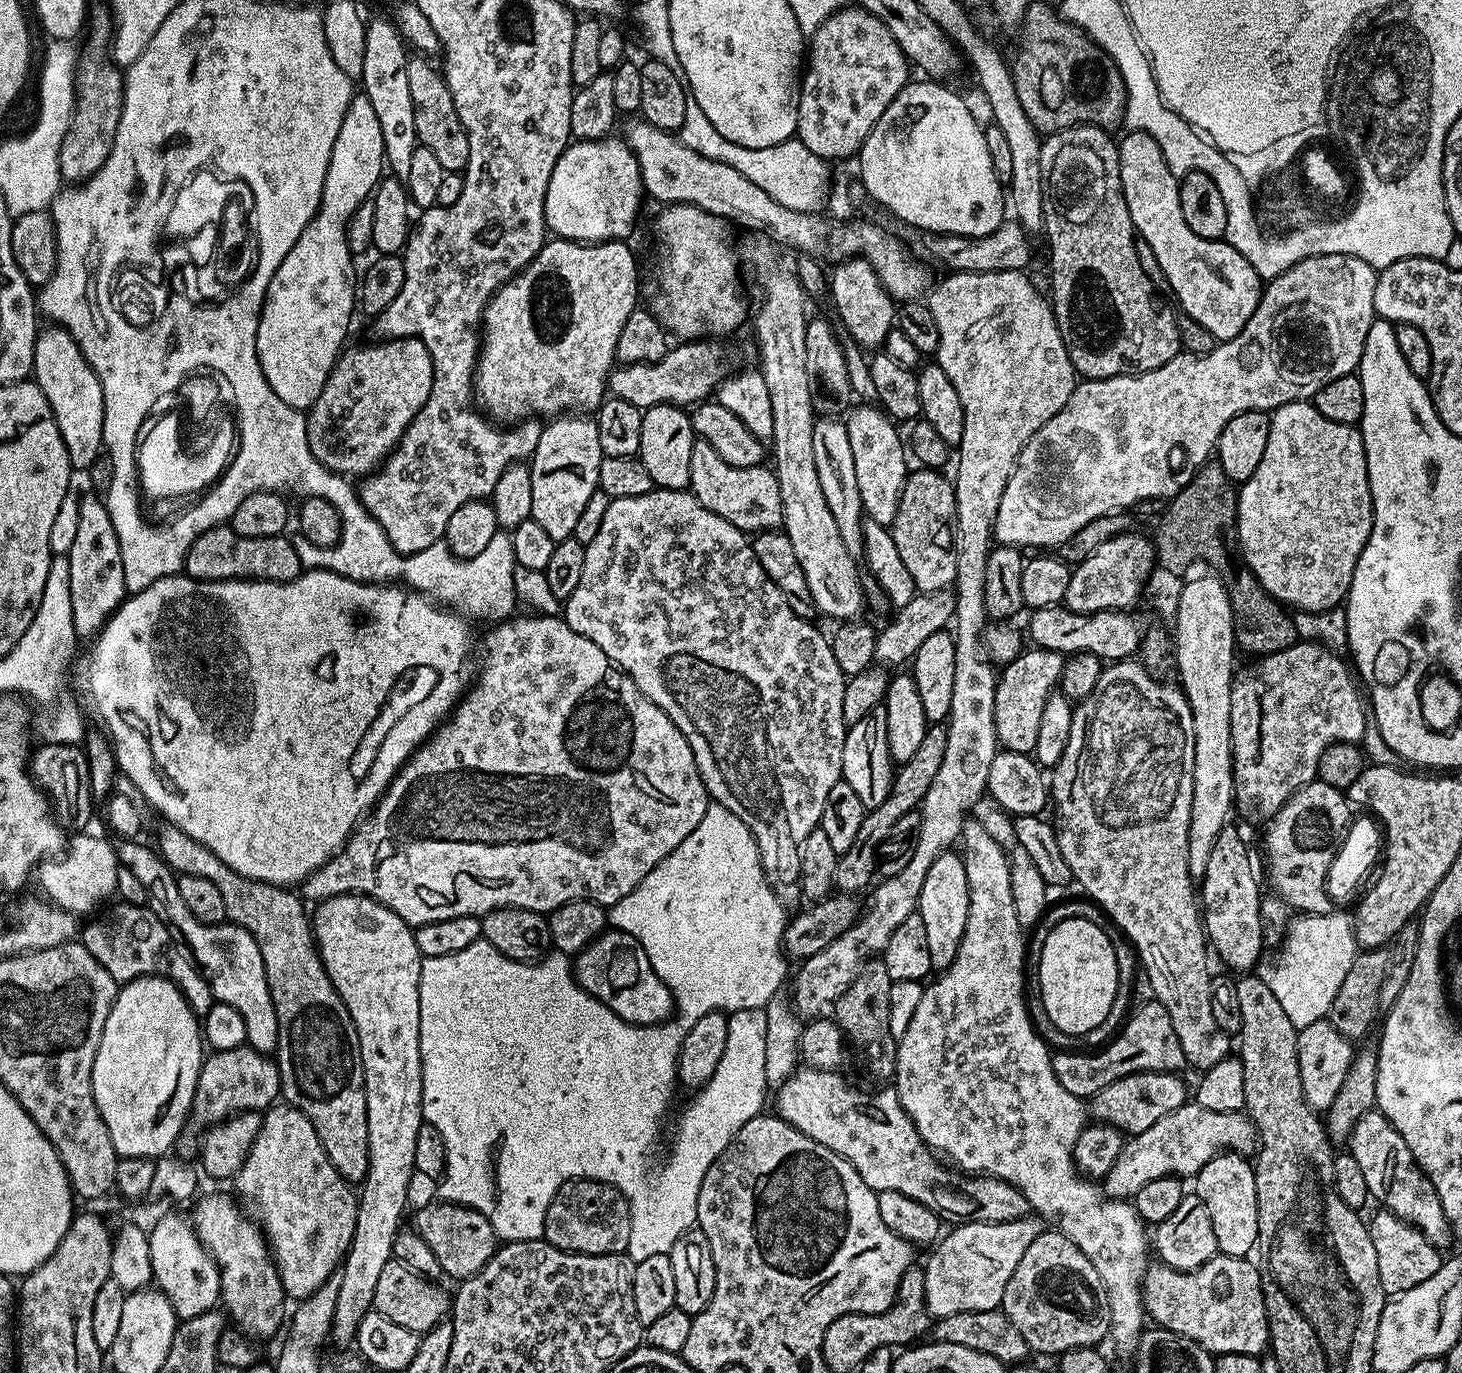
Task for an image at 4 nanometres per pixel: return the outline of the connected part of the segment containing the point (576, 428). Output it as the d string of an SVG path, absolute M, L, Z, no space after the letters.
M564 414L545 423L542 438L538 438L538 446L530 457L530 519L543 526L554 541L573 539L578 517L586 510L590 494L600 486L598 470L605 455L602 442L598 442L595 419L584 416L587 415Z

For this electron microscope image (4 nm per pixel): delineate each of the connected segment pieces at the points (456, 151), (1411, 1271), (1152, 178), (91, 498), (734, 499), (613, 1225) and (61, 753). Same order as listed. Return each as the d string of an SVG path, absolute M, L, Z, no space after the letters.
M420 54L408 57L406 78L410 82L410 102L414 106L414 130L419 147L430 150L438 157L439 164L445 172L463 173L470 158L470 138L454 110L454 98L444 80L443 71L432 65L431 59Z
M1376 1210L1372 1220L1367 1221L1368 1233L1374 1242L1374 1254L1378 1257L1378 1278L1382 1278L1385 1297L1401 1296L1406 1290L1414 1290L1421 1282L1426 1282L1441 1266L1441 1249L1435 1248L1414 1226L1410 1226L1393 1212Z
M1135 130L1125 131L1124 141L1119 141L1120 173L1122 174L1122 190L1126 198L1126 206L1130 210L1132 227L1136 229L1139 239L1150 242L1154 255L1158 258L1158 266L1162 266L1162 274L1166 274L1166 282L1170 282L1172 296L1177 300L1179 311L1190 314L1198 326L1210 330L1210 334L1217 342L1234 338L1254 314L1260 301L1262 278L1250 266L1238 250L1228 243L1227 239L1207 240L1198 238L1190 226L1182 218L1182 202L1180 201L1180 180L1170 170L1164 161L1162 146L1150 134Z
M99 495L80 496L78 506L78 531L74 546L70 546L67 558L70 562L70 610L74 614L74 630L77 637L99 636L108 617L126 599L122 574L122 550L118 546L118 534L114 522L110 522L108 505Z
M699 438L694 442L694 450L690 450L690 491L698 498L698 502L702 502L702 506L706 506L706 510L714 510L714 514L726 518L726 522L738 526L746 534L770 532L779 529L784 523L782 494L778 490L775 471L768 466L730 466L723 458L718 458L718 450L714 450L710 442Z
M571 1180L560 1187L558 1194L554 1194L554 1202L550 1202L550 1210L546 1210L542 1239L558 1250L577 1252L583 1256L624 1254L629 1251L628 1243L634 1240L634 1213L628 1199L614 1185L597 1180Z
M41 743L40 749L30 758L30 771L33 780L40 791L48 798L52 805L52 814L61 828L69 833L76 834L87 829L87 824L92 820L92 804L94 797L90 786L90 770L88 757L84 749L78 744L46 744Z

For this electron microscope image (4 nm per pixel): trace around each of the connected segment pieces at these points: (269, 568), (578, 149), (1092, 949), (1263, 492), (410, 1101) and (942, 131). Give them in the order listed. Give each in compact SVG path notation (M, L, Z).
M230 526L211 528L197 538L184 555L183 571L193 580L273 580L274 582L290 582L298 578L302 565L298 558L298 547L288 541L287 535L270 538L242 538Z
M576 140L569 143L554 166L554 174L550 174L544 222L547 231L562 240L623 241L640 216L640 199L645 196L638 158L634 158L627 140Z
M1086 918L1058 922L1040 951L1039 977L1042 1006L1050 1022L1068 1036L1084 1036L1102 1026L1106 1014L1110 1014L1110 1006L1114 1006L1114 994L1118 994L1114 946L1110 946L1110 938L1106 938L1104 931L1094 926L1094 922L1086 922Z
M1306 400L1286 402L1275 408L1270 416L1270 438L1266 438L1266 454L1262 454L1262 462L1258 462L1258 470L1254 470L1254 474L1250 474L1250 478L1239 485L1236 497L1238 552L1243 563L1254 574L1254 578L1258 578L1263 588L1289 609L1308 612L1329 611L1345 603L1350 582L1354 578L1354 566L1358 566L1358 558L1370 538L1371 529L1372 495L1366 470L1366 450L1359 427L1342 422L1330 422L1330 418L1318 414L1315 403Z
M335 896L329 900L319 901L315 905L316 916L311 917L310 923L314 929L314 943L319 951L320 960L324 963L324 968L328 976L332 979L332 984L336 992L342 998L350 1018L354 1022L354 1030L358 1030L358 1046L362 1054L362 1070L364 1071L364 1089L366 1090L366 1126L368 1127L368 1173L366 1178L359 1185L358 1199L356 1201L356 1221L354 1222L354 1238L348 1247L342 1261L342 1287L338 1294L338 1306L334 1306L334 1322L330 1333L331 1339L337 1340L340 1344L351 1345L356 1338L356 1331L362 1322L362 1318L367 1312L373 1311L374 1289L378 1286L378 1277L382 1270L388 1265L392 1258L392 1247L394 1238L400 1233L404 1220L404 1207L408 1204L408 1191L412 1188L412 1176L416 1172L414 1166L414 1145L418 1143L418 1126L422 1126L426 1121L422 1110L422 1054L420 1053L420 995L418 986L420 985L420 961L422 959L418 946L416 945L416 933L394 910L382 906L376 900L368 896Z
M920 78L920 81L909 82L903 90L894 98L894 102L890 102L890 106L886 106L886 114L882 114L882 118L878 118L878 122L874 126L874 130L870 130L870 134L866 138L866 142L860 148L858 153L858 161L860 160L860 176L859 183L863 184L865 193L869 197L873 196L882 207L888 212L893 212L900 220L912 224L913 229L921 232L945 232L946 234L958 234L959 236L985 236L986 234L994 234L994 230L998 230L998 226L1005 223L1004 208L1006 212L1006 192L1002 187L1002 181L996 176L994 170L994 162L990 162L990 150L986 150L986 138L984 137L984 128L982 124L972 117L972 112L968 109L968 104L956 92L951 92L948 88L943 88L943 83L933 82L928 78Z

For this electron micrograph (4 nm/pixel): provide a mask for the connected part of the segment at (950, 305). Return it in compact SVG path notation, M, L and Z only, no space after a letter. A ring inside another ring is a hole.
M1023 271L987 272L986 274L954 272L945 275L945 280L942 281L937 288L935 285L926 296L926 303L930 310L930 314L934 314L934 322L938 322L938 350L934 353L935 363L940 364L942 370L946 370L950 382L954 382L954 390L958 390L958 398L962 402L962 414L966 414L966 430L962 430L962 442L958 446L960 457L958 457L957 460L955 457L954 460L954 468L956 464L956 476L954 475L954 487L956 489L956 537L954 538L954 554L956 555L956 583L954 585L954 591L956 593L956 614L954 617L954 639L956 641L956 649L954 650L954 695L950 698L950 710L946 717L946 727L948 729L948 733L946 734L946 755L942 758L942 766L938 770L938 775L934 777L934 783L930 785L930 790L926 790L926 798L920 804L918 809L920 813L920 833L918 834L918 846L914 846L914 858L910 858L910 863L903 868L903 870L898 870L898 874L881 879L879 881L881 884L878 885L879 883L877 883L875 887L871 889L871 892L873 891L872 897L869 898L868 904L866 900L866 907L861 911L860 915L856 917L856 921L852 923L850 930L846 930L841 936L834 938L834 942L830 942L830 946L826 946L826 950L818 950L818 954L814 954L809 960L805 960L799 965L800 973L797 974L796 981L794 981L795 976L791 981L791 984L793 984L792 994L790 993L790 1004L792 1008L804 1018L819 1017L821 1013L823 1013L820 1011L822 1011L827 1004L828 1007L835 1005L837 998L850 986L850 982L854 982L858 970L862 970L864 963L868 960L879 957L881 953L883 953L886 942L890 942L890 934L894 934L894 930L898 930L899 924L901 924L905 918L910 918L912 912L917 911L920 903L920 895L922 894L922 882L926 882L926 874L930 874L930 866L934 866L934 862L943 854L943 852L949 851L949 849L955 845L952 844L955 840L957 843L957 841L963 837L964 822L969 819L971 813L968 811L970 811L980 799L985 799L988 790L990 765L993 764L998 751L996 727L994 726L994 694L996 693L998 672L994 667L993 661L988 659L988 654L984 651L984 641L982 639L986 627L986 621L988 620L988 615L984 609L984 587L986 586L986 558L991 554L994 547L992 527L996 521L996 515L998 514L998 502L1002 498L1002 490L1006 490L1006 484L1012 474L1012 467L1016 464L1018 454L1026 446L1026 442L1031 436L1038 430L1042 430L1042 426L1046 426L1046 422L1050 422L1050 418L1054 418L1054 414L1058 414L1058 410L1062 410L1062 406L1066 406L1070 394L1076 389L1078 383L1076 367L1070 362L1070 354L1066 354L1066 346L1062 342L1062 334L1056 325L1056 316L1052 312L1051 303L1049 303L1045 297L1044 300L1040 297L1039 290L1036 289L1035 286L1024 277L1024 275L1025 273Z

